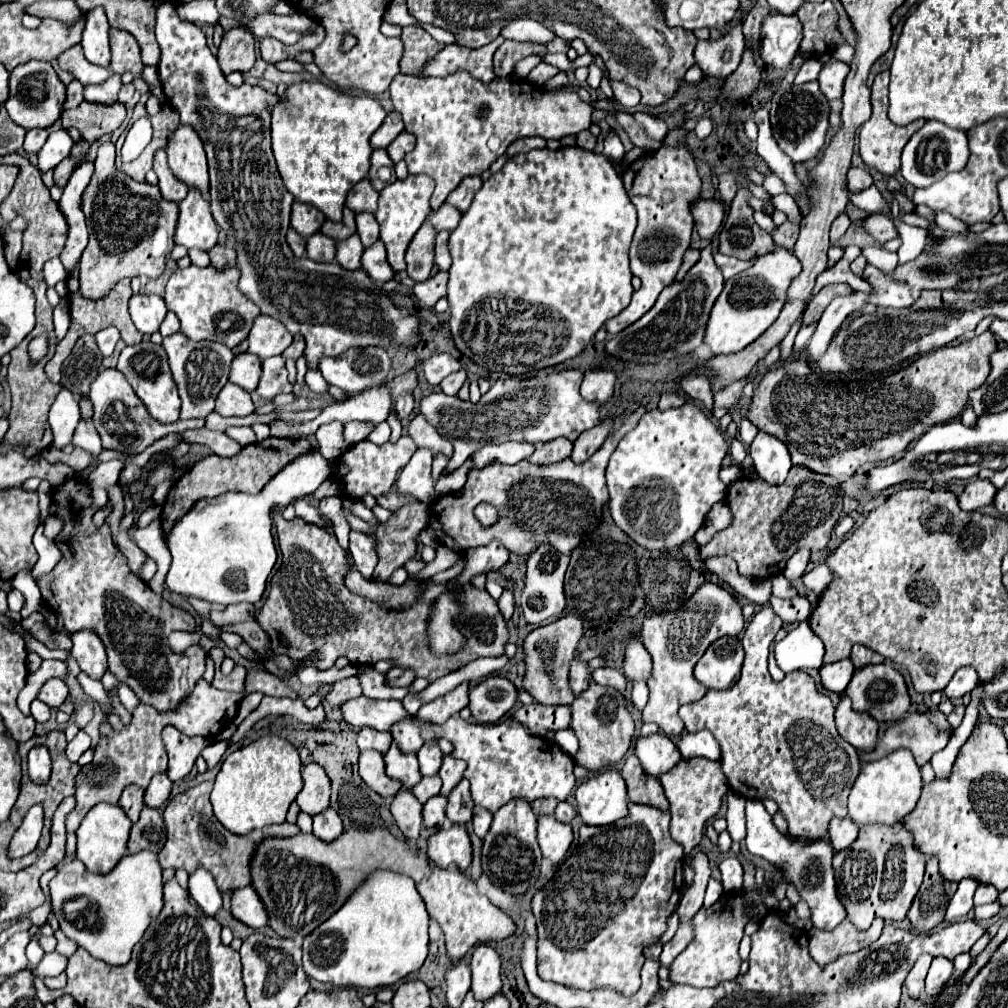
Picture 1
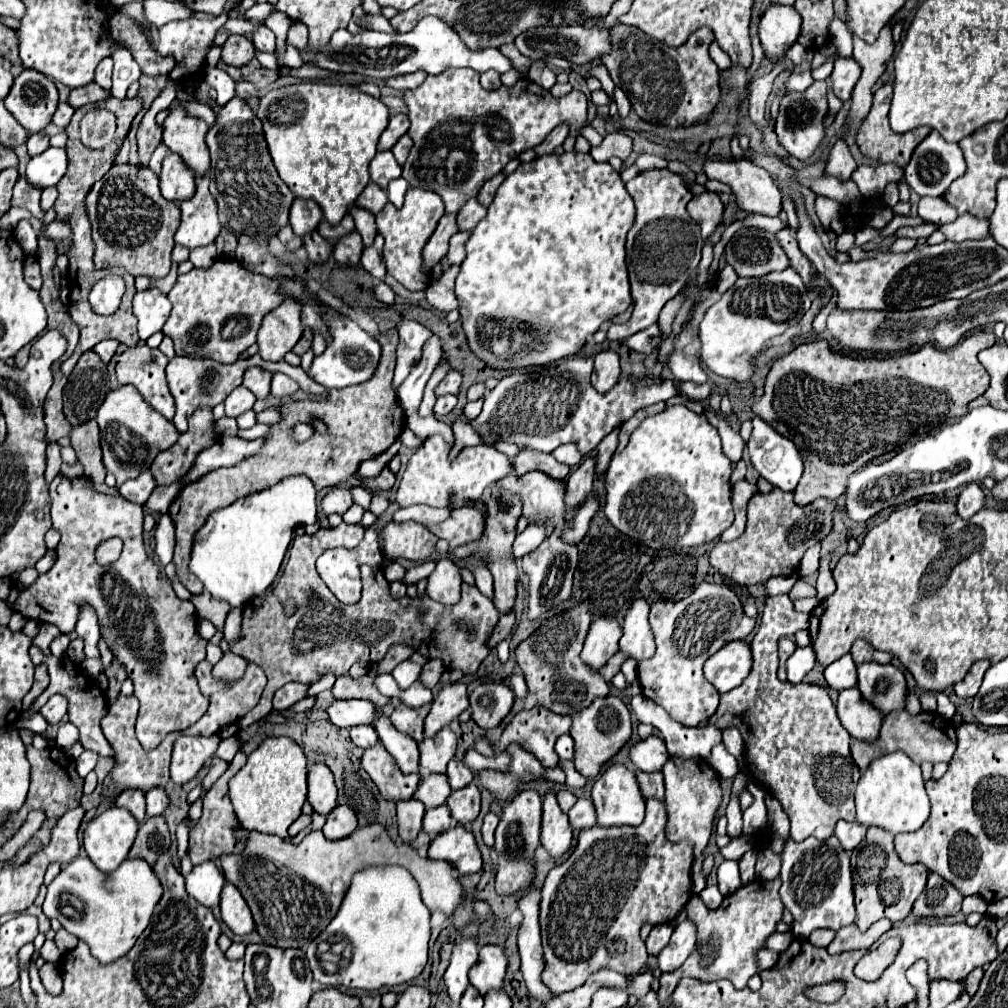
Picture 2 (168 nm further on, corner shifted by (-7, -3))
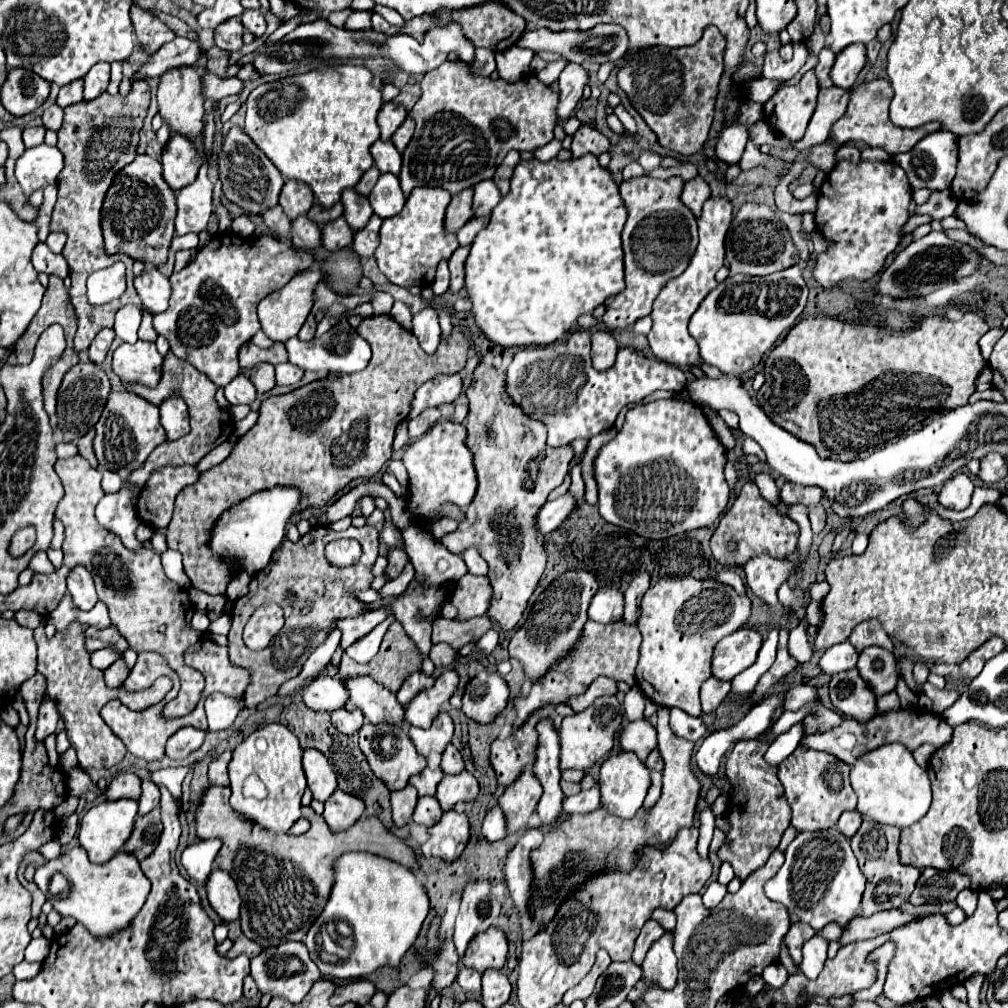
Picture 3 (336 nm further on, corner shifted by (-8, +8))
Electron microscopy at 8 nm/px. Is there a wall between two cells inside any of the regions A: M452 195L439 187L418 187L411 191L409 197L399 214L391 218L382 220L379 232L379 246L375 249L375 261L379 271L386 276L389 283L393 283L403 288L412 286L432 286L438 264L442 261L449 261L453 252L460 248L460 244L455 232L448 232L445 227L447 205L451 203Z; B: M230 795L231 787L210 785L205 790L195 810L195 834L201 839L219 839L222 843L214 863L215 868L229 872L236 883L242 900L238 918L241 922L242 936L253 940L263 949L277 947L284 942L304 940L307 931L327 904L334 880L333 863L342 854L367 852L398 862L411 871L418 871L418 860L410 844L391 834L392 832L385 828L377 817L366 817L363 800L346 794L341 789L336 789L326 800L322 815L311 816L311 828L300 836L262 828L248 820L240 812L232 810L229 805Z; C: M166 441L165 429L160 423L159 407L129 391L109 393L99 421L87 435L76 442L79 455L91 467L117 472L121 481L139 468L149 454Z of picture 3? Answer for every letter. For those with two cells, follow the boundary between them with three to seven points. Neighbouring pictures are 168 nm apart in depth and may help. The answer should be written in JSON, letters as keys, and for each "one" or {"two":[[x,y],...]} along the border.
{"A":"one","B":{"two":[[322,815],[326,824],[333,831],[345,829],[359,817],[364,816]]},"C":{"two":[[94,429],[91,445],[98,466]]}}

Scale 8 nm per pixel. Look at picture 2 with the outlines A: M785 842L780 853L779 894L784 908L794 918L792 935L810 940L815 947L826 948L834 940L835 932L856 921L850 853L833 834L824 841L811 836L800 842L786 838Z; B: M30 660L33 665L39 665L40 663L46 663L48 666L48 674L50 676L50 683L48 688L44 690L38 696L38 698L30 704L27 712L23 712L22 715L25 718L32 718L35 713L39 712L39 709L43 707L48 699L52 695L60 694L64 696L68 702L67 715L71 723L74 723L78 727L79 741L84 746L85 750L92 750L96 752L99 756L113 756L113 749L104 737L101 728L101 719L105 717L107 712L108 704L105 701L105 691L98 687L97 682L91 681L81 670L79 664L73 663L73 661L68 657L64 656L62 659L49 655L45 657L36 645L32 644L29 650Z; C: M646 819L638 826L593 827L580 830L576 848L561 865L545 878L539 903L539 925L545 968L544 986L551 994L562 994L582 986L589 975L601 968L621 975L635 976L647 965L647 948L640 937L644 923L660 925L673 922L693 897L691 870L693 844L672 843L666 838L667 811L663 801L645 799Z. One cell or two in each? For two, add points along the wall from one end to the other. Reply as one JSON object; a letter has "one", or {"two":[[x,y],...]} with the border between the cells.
{"A":{"two":[[835,931],[819,927],[807,936],[808,939]]},"B":"one","C":"one"}

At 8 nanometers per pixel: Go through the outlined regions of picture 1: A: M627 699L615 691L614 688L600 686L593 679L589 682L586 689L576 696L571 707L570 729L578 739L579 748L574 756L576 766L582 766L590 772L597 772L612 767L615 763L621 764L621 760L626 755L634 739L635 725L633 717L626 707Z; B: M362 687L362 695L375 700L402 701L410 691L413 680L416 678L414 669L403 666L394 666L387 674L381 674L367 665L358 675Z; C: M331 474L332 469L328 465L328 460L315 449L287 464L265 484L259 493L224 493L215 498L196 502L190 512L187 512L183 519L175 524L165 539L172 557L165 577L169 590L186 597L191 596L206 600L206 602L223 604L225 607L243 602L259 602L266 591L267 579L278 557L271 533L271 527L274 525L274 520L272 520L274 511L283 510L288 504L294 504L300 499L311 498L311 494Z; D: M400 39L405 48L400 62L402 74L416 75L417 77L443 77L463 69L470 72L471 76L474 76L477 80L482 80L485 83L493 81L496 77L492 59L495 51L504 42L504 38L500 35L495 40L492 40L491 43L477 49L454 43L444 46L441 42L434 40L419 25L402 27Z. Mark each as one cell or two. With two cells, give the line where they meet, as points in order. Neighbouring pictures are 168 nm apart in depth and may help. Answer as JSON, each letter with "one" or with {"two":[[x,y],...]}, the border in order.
{"A":"one","B":{"two":[[386,675],[385,681],[389,685],[403,686],[409,689]]},"C":"one","D":{"two":[[444,46],[431,56],[416,74]]}}

